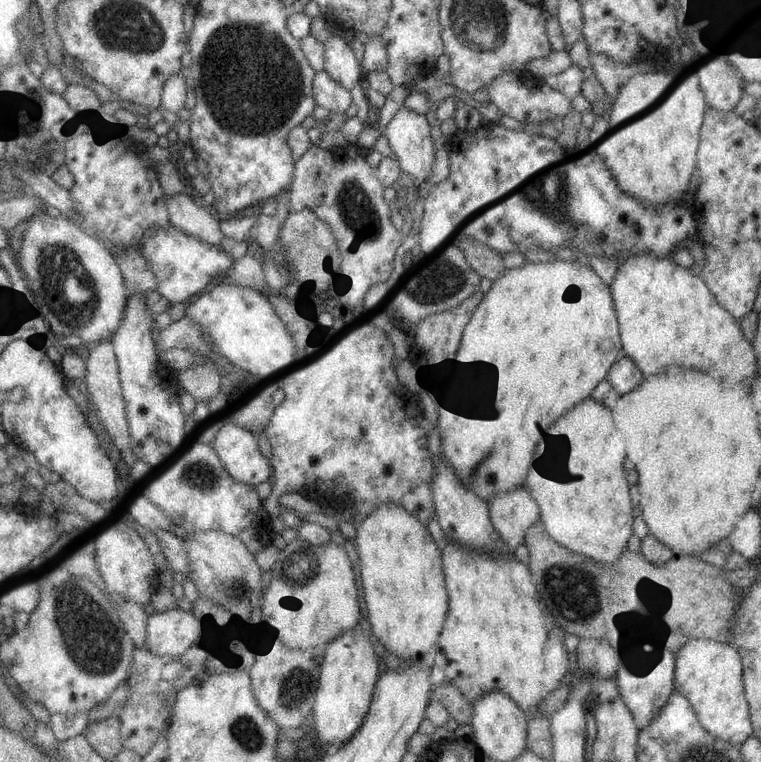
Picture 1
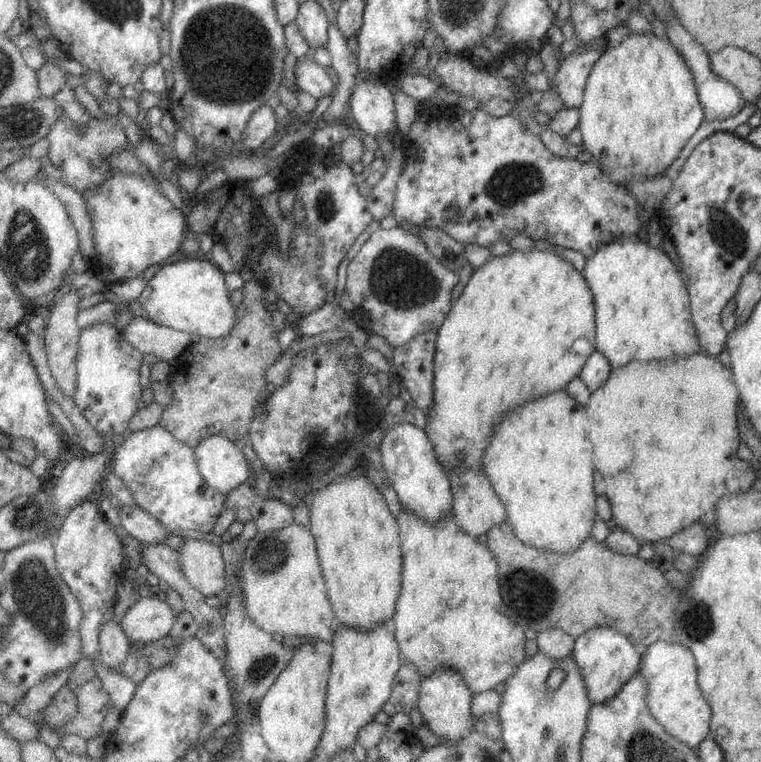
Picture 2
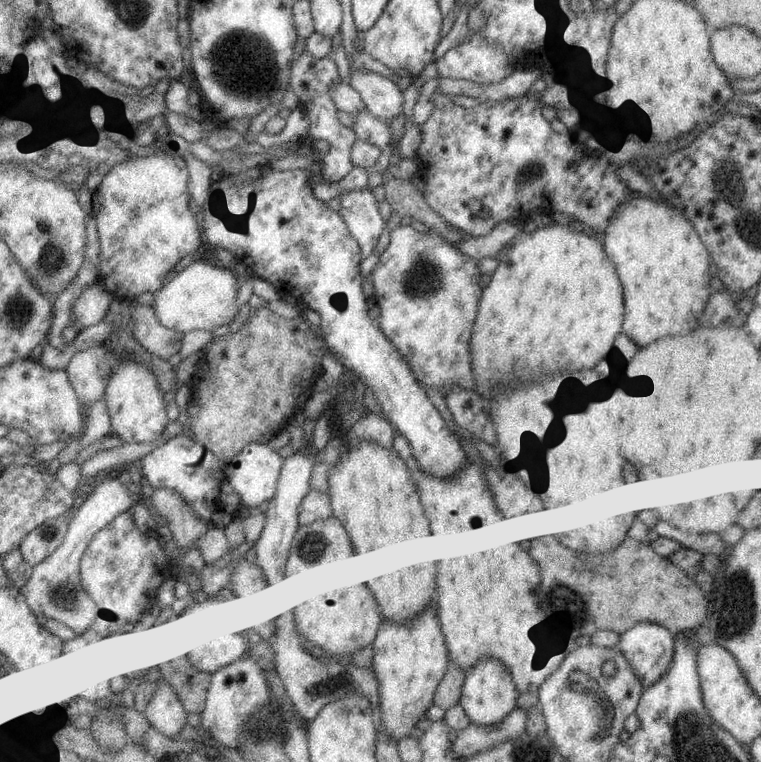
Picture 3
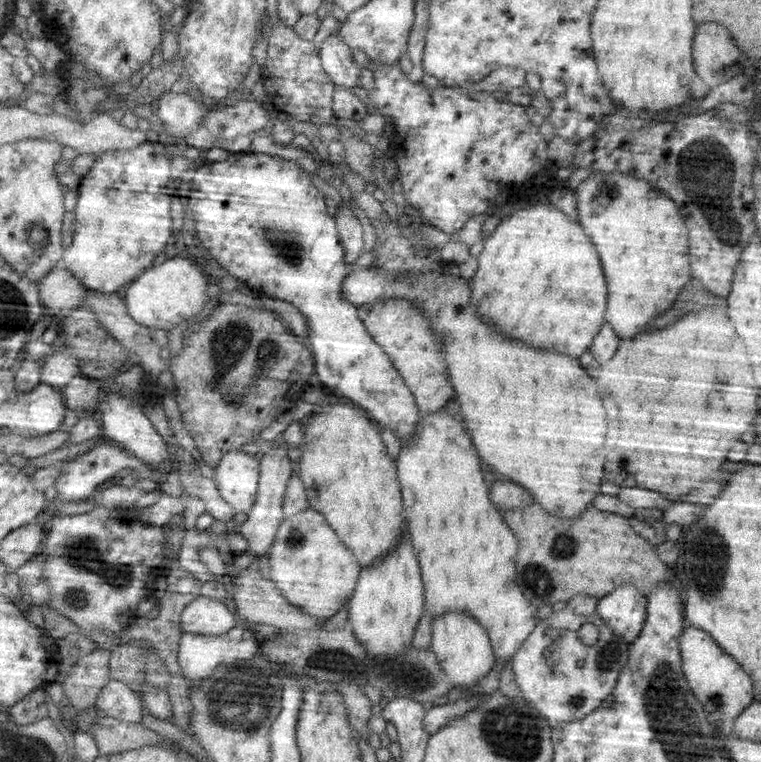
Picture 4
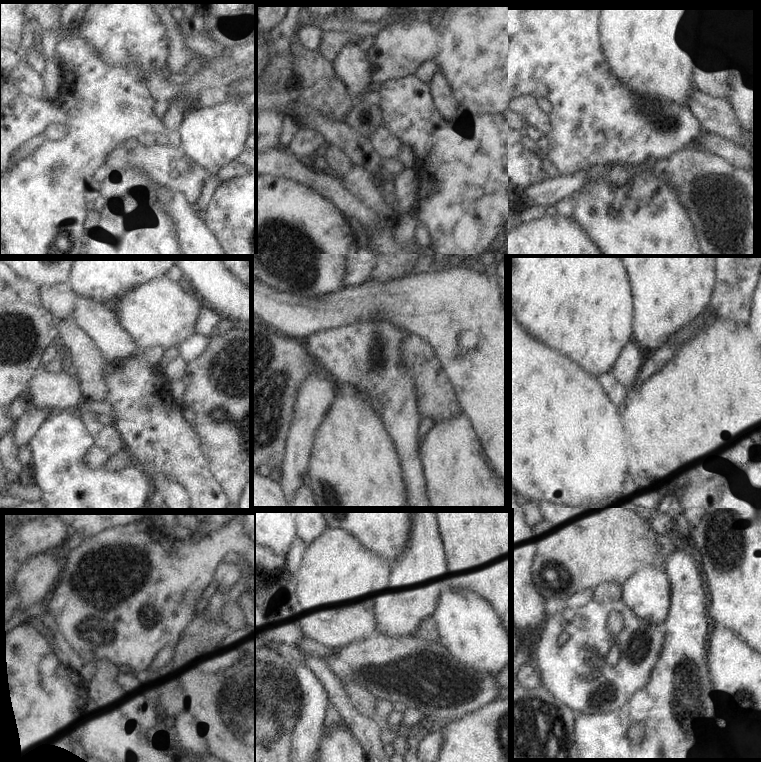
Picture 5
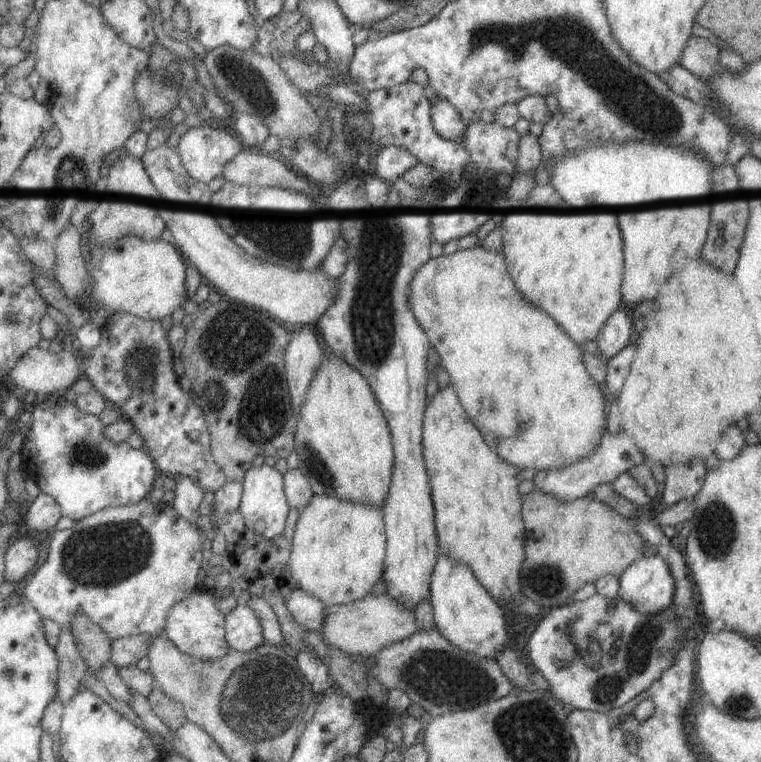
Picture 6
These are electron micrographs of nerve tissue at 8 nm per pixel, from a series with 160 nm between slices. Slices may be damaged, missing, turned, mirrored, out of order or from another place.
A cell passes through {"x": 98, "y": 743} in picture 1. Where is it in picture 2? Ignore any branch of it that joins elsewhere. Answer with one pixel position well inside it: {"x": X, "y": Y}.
{"x": 63, "y": 706}

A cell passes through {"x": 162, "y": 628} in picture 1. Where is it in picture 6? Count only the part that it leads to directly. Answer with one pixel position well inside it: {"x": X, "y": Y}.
{"x": 242, "y": 631}

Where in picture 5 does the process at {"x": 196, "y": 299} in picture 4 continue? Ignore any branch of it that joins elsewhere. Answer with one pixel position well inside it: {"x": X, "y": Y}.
{"x": 158, "y": 313}

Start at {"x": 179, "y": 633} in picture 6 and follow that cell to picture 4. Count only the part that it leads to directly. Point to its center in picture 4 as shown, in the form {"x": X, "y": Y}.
{"x": 198, "y": 656}

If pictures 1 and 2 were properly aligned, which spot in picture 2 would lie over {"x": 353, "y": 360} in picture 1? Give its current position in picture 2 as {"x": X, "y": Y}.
{"x": 332, "y": 363}

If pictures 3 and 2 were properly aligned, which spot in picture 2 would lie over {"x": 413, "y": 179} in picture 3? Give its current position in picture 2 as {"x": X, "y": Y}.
{"x": 392, "y": 178}

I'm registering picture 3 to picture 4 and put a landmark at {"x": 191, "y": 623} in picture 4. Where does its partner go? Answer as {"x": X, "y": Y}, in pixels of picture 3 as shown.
{"x": 215, "y": 652}

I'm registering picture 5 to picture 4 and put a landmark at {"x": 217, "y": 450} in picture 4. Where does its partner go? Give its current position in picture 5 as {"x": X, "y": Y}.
{"x": 234, "y": 477}

